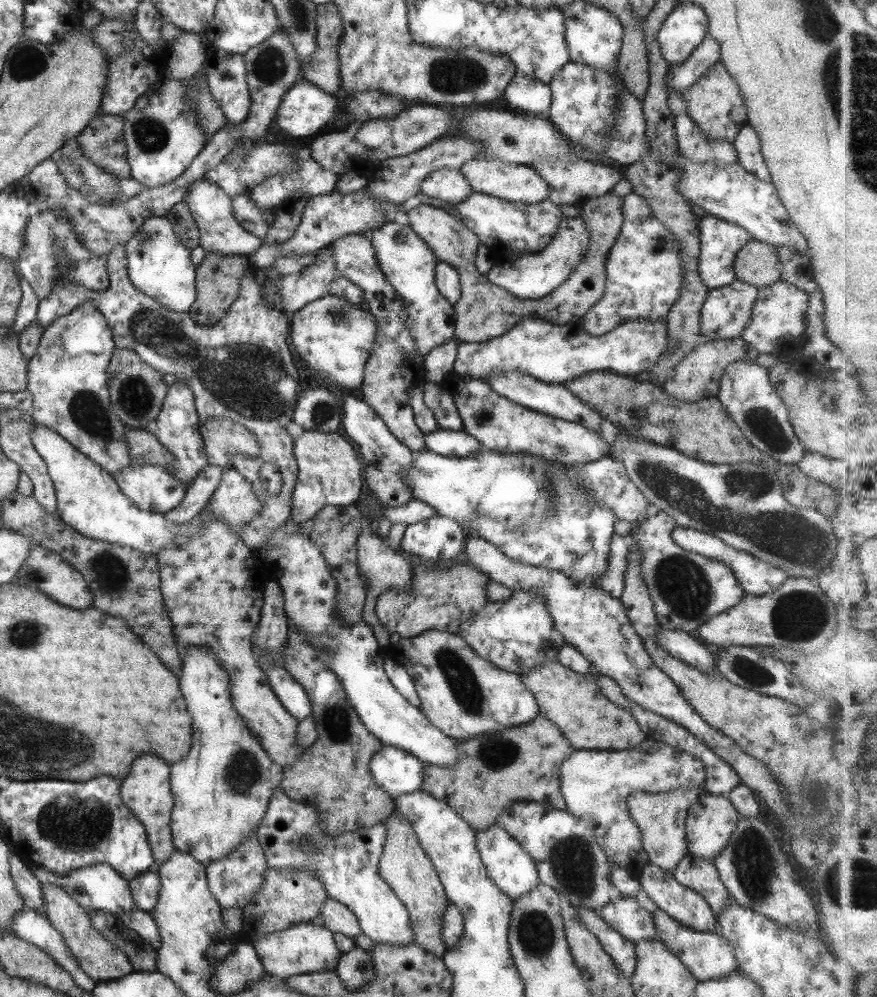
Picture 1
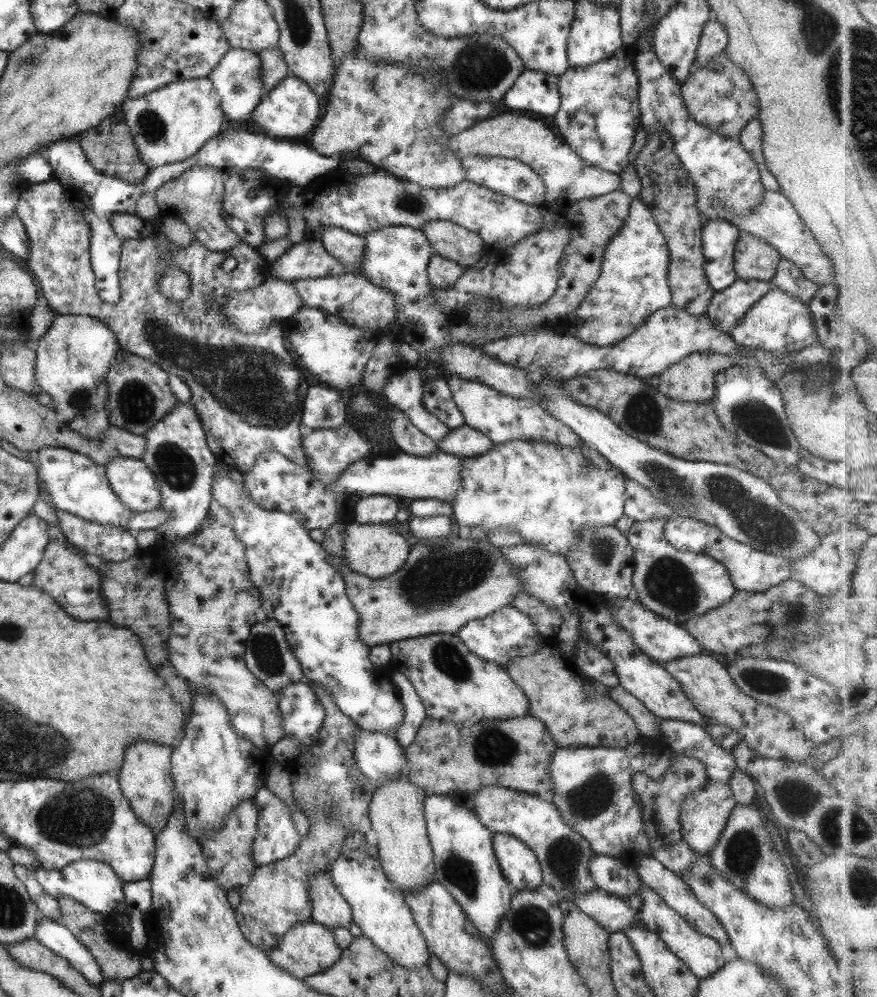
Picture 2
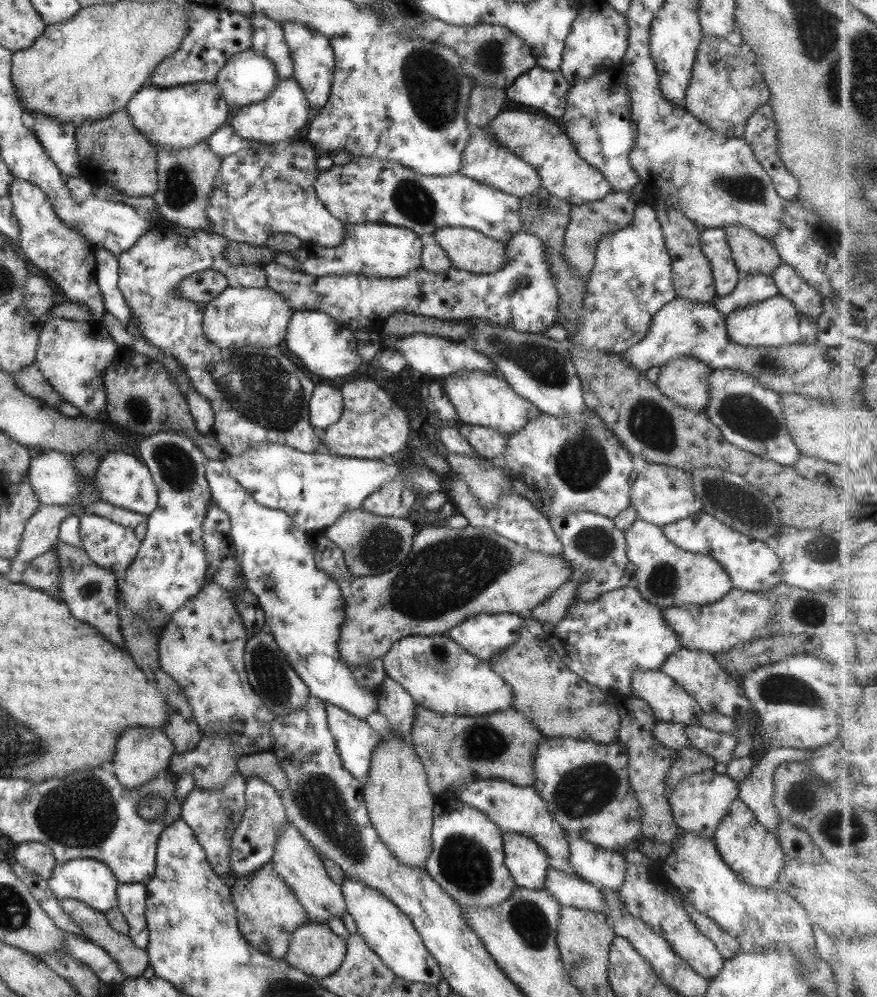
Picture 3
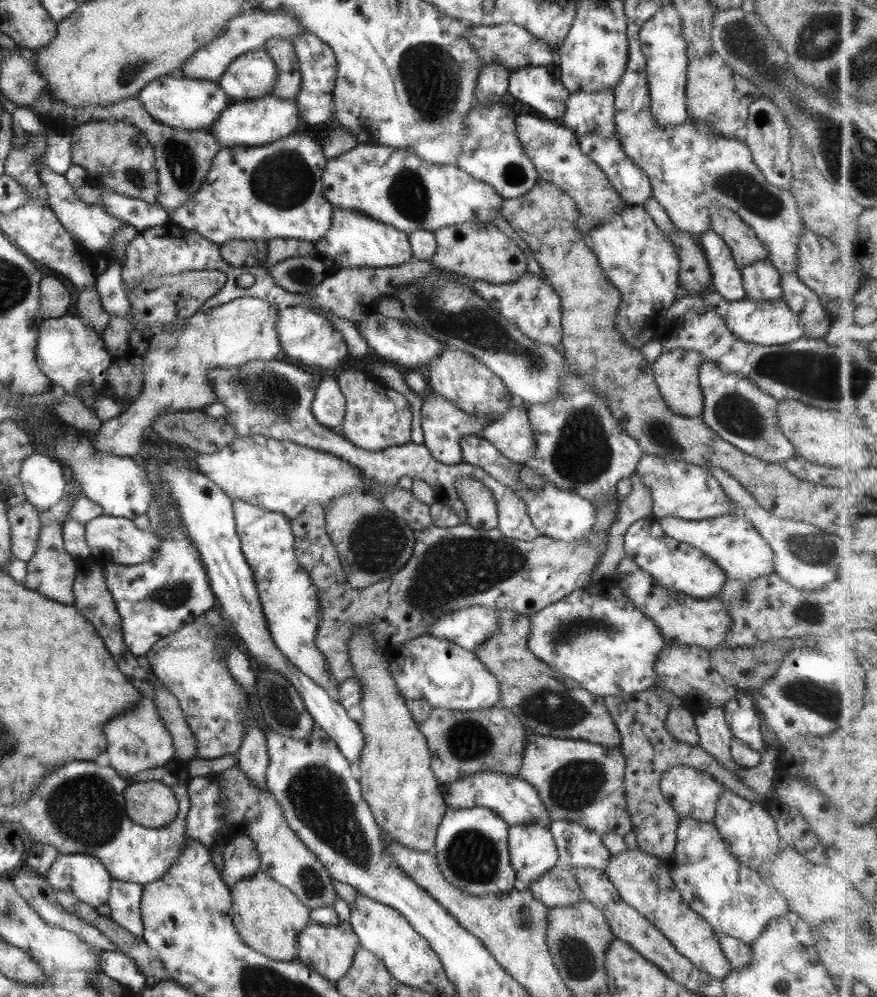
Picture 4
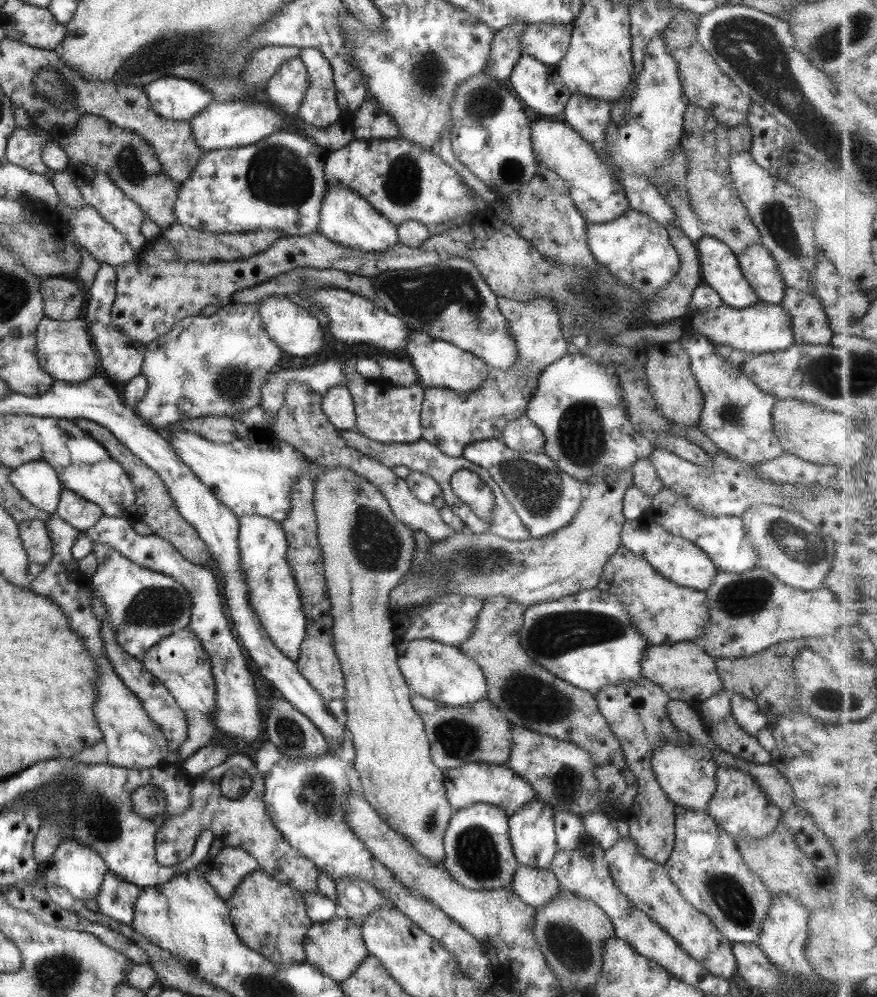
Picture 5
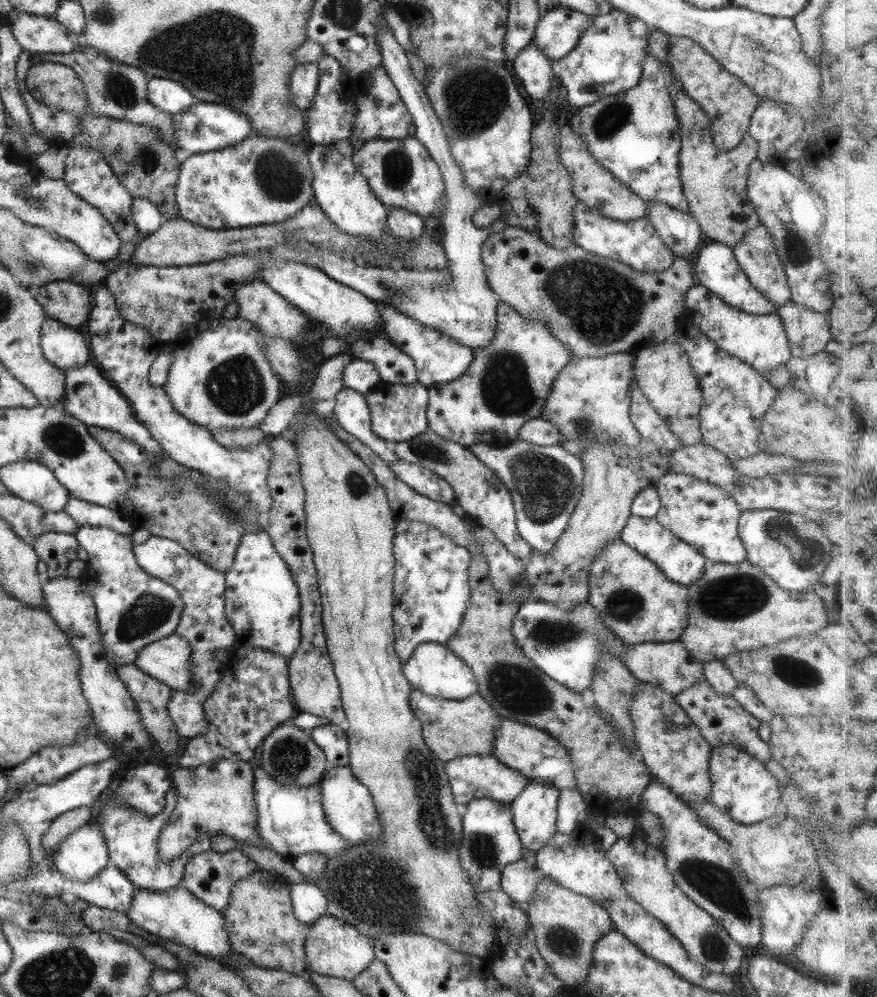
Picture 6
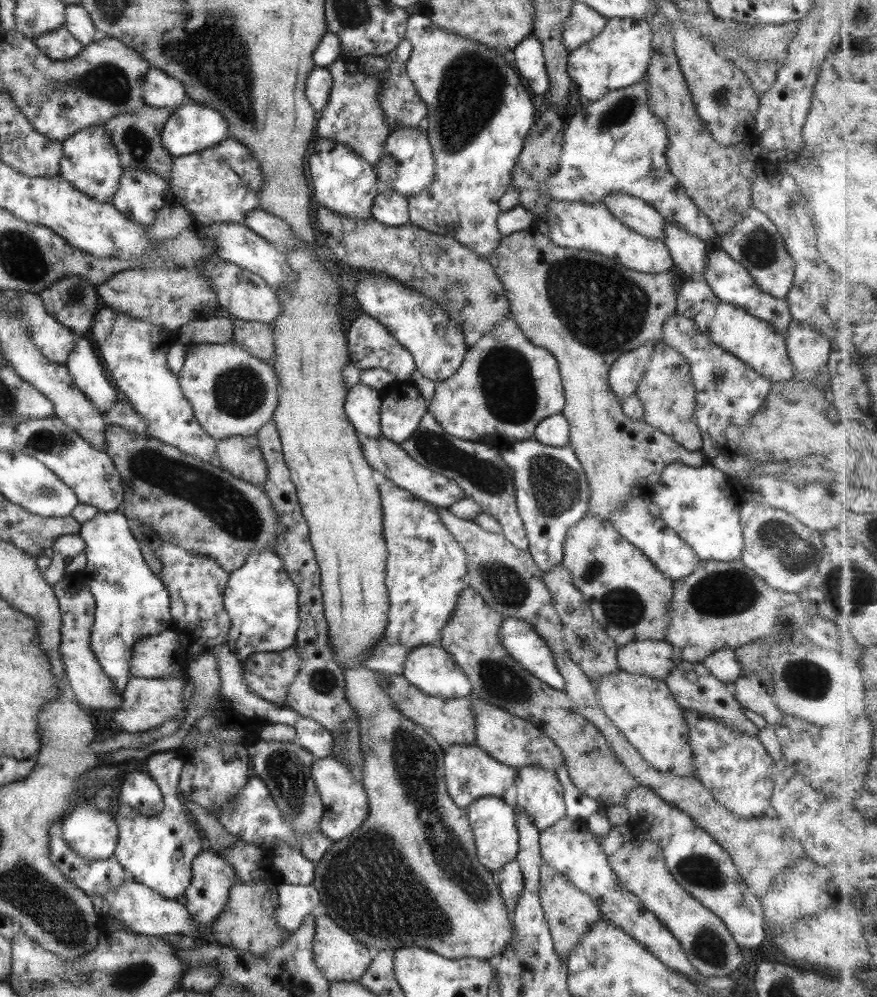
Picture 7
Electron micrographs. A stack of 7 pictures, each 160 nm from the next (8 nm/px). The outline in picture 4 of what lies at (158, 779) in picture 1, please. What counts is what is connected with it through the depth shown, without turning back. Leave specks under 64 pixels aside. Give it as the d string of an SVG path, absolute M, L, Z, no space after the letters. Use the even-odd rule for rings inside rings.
M141 696L133 707L127 707L125 714L115 716L111 722L107 722L103 732L107 736L104 752L108 754L109 767L119 778L130 780L148 768L162 767L174 756L170 734L159 721L159 715L149 696Z

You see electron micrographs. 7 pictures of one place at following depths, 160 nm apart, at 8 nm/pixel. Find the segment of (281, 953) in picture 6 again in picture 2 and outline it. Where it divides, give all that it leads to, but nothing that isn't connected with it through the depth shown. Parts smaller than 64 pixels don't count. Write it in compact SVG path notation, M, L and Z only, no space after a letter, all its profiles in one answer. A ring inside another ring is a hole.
M315 683L309 687L316 696L317 702L323 707L325 718L321 722L315 740L308 746L307 750L298 755L295 763L286 766L291 780L291 798L310 824L307 834L300 840L295 853L282 861L256 867L250 882L237 888L240 903L234 909L234 917L239 930L251 946L264 953L274 947L275 943L293 925L310 920L312 906L308 897L308 874L314 874L314 872L327 874L326 866L339 857L344 838L347 838L348 832L356 830L365 833L370 829L368 806L376 786L360 773L352 753L356 734L360 728L355 722L351 722L345 714L341 714L327 689L322 689Z

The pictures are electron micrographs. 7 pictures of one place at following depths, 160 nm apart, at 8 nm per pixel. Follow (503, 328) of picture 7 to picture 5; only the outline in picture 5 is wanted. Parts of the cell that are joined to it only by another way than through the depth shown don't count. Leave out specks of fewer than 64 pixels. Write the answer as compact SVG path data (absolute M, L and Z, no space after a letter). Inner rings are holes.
M496 297L496 305L505 317L516 344L517 367L509 371L489 369L487 379L469 394L447 389L424 389L419 413L421 439L451 458L461 456L470 442L499 439L500 430L524 414L525 405L535 390L539 372L566 353L567 339L561 333L559 313L551 301L543 297L533 297L530 301Z

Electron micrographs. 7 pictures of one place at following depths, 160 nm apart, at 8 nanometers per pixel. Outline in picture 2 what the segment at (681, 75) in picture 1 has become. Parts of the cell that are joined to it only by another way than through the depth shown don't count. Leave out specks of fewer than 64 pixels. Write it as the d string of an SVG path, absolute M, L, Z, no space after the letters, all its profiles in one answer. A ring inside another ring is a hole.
M711 16L704 24L701 36L699 37L693 68L705 66L710 58L724 50L726 42L727 33L714 17Z

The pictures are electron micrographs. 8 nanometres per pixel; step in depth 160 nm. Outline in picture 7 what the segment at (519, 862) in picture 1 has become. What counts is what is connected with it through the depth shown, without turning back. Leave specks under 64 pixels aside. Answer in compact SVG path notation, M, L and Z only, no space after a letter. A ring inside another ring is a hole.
M535 764L515 770L516 806L539 832L565 816L562 786L553 770Z

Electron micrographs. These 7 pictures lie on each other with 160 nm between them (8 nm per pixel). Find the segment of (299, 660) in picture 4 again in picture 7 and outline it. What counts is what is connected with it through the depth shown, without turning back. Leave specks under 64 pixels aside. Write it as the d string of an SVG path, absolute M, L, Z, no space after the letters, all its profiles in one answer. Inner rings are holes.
M271 549L247 553L243 564L229 573L223 609L229 618L227 647L241 661L251 654L280 652L293 647L298 629L297 588Z

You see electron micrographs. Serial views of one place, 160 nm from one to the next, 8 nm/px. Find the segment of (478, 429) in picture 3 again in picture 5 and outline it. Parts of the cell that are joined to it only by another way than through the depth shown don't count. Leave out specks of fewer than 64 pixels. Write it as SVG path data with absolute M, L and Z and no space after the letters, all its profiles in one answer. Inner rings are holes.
M520 414L500 430L500 439L507 448L517 452L538 452L544 445L541 429L524 414Z

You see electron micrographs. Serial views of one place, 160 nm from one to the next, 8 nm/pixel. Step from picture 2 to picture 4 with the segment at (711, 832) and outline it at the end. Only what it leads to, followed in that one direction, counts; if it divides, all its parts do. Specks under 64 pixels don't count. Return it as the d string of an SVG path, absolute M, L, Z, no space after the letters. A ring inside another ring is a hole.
M672 766L659 779L662 797L680 818L711 823L716 802L726 788L703 771L689 766Z

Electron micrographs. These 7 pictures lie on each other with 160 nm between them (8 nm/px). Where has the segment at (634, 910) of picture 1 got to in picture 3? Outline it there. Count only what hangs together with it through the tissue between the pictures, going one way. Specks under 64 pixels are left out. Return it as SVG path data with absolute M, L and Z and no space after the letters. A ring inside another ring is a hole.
M549 866L546 870L544 888L552 894L560 906L599 913L606 912L608 908L600 887L585 882L571 872L555 870Z

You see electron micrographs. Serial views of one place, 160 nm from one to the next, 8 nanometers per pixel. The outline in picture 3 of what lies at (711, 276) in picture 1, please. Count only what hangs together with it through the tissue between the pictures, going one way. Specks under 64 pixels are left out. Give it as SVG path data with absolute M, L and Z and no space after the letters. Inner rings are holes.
M702 229L699 243L712 272L715 294L722 297L731 293L737 284L739 274L730 255L723 229Z

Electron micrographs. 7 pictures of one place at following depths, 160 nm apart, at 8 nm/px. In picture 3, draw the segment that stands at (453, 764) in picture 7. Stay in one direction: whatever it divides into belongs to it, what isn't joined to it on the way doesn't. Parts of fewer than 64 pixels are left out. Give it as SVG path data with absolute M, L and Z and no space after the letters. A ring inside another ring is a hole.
M483 779L465 784L455 791L455 796L457 800L491 819L501 832L516 832L536 842L547 855L548 867L570 872L567 832L552 817L548 804L532 786L515 785L502 779Z

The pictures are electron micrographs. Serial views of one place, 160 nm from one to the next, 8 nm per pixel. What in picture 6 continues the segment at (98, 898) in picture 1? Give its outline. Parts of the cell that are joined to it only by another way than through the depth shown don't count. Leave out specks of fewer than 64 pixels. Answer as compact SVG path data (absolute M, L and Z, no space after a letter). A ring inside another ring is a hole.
M88 822L68 834L51 856L60 877L71 882L89 882L109 864L103 837Z

